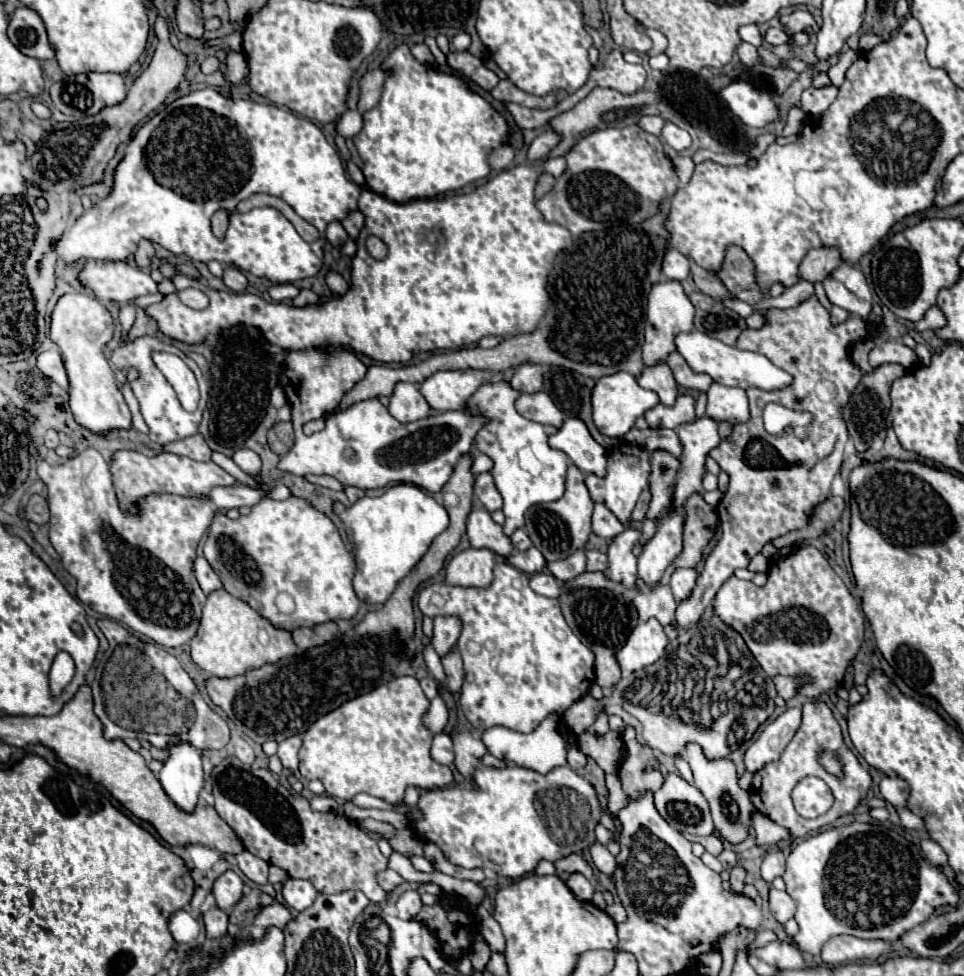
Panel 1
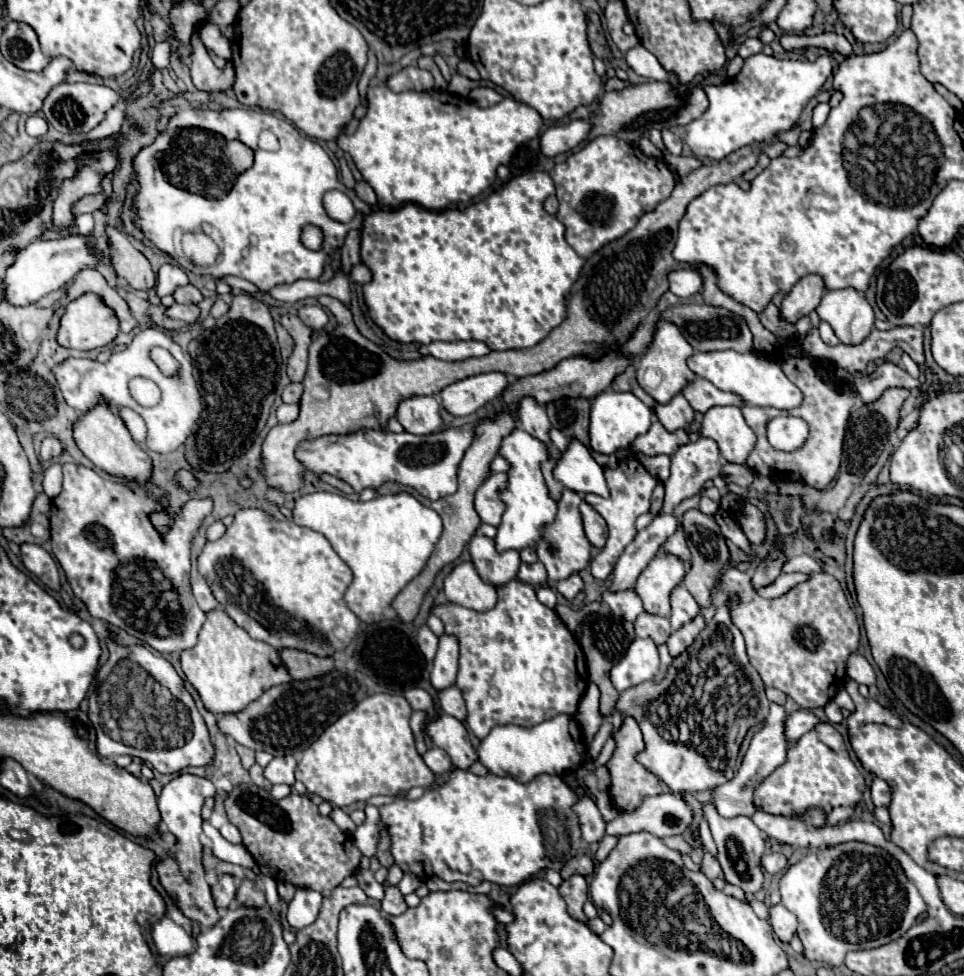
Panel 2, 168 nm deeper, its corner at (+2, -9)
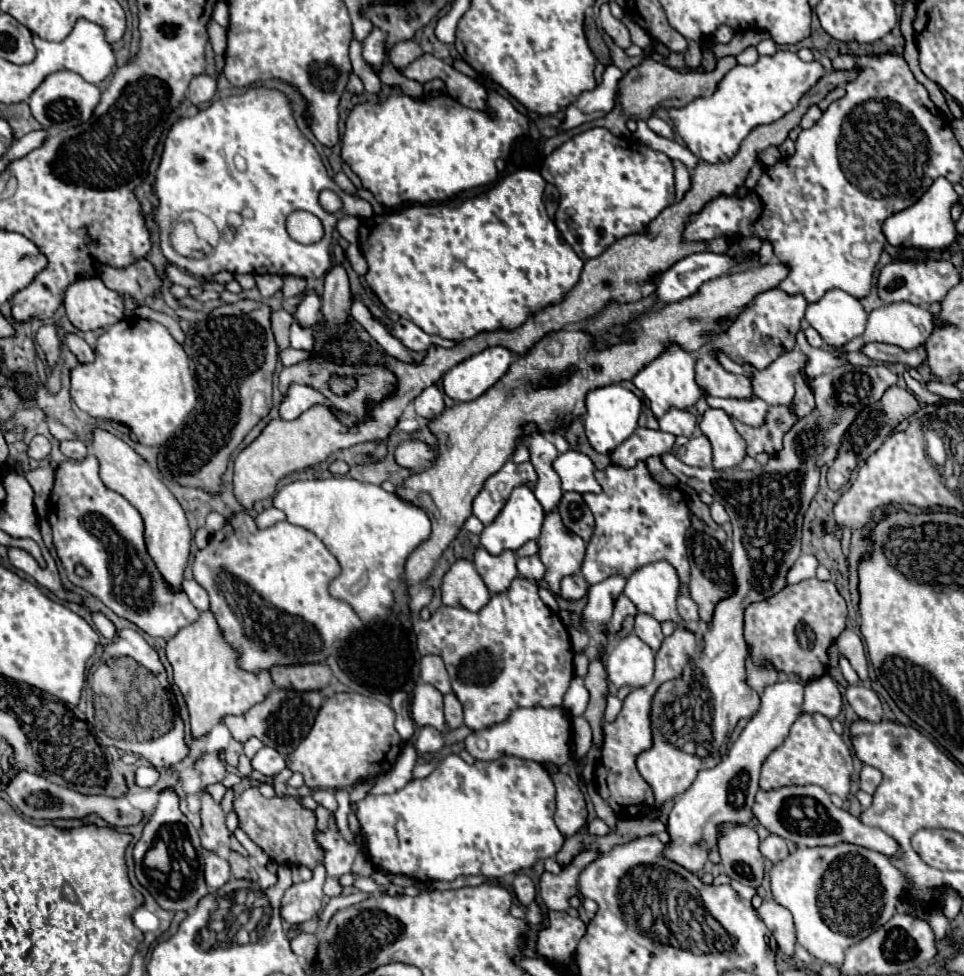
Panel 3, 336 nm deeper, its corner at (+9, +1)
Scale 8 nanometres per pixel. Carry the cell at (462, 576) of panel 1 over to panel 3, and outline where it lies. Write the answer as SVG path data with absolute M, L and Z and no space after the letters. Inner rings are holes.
M457 560L441 584L443 604L479 612L491 598L485 582L469 560Z

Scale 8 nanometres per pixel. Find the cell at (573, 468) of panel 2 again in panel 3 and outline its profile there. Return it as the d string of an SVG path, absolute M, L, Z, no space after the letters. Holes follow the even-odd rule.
M567 450L565 454L559 454L553 462L555 472L561 478L561 486L565 492L593 492L599 494L601 486L597 484L593 472L595 466L589 460L589 456L577 452L577 450Z

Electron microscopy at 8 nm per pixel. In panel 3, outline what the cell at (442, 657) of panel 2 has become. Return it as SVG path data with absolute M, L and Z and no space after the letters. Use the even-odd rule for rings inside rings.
M425 656L421 660L421 680L427 684L433 684L441 694L451 692L449 676L447 676L445 664L439 656Z

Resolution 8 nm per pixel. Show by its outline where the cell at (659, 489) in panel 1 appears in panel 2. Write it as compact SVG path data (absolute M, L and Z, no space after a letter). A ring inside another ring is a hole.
M660 552L636 580L636 594L644 602L644 610L658 616L670 614L670 592L684 578L684 562L680 556Z

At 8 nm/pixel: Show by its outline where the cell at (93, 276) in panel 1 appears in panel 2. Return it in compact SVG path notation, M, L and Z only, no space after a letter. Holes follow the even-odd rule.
M164 264L160 268L160 280L156 282L156 296L162 298L166 294L172 294L176 286L184 286L184 284L188 284L186 272L176 264Z

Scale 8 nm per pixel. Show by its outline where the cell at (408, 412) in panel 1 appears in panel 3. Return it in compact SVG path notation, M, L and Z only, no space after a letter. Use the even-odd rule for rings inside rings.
M429 386L425 388L415 400L413 400L413 406L415 406L415 412L417 416L429 420L429 418L435 418L443 408L443 394L437 386Z

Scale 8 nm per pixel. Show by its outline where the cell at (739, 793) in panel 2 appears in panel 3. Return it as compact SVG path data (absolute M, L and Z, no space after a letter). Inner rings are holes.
M775 682L767 686L761 696L761 710L749 720L741 736L733 742L729 754L711 770L701 770L693 786L685 790L673 804L667 816L667 832L671 836L669 844L663 848L663 856L671 862L687 868L689 872L699 872L707 864L709 852L717 848L719 826L723 824L749 824L753 814L753 798L759 790L759 770L765 758L783 744L789 734L791 724L801 714L803 702L803 682Z

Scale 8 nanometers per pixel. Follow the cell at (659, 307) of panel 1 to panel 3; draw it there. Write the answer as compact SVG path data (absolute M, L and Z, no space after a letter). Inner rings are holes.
M673 344L669 350L665 350L657 360L653 360L651 364L647 364L635 378L633 384L645 394L645 398L649 400L649 408L653 412L653 416L659 420L665 412L669 412L669 408L679 408L679 410L687 410L693 404L697 404L697 400L701 398L701 390L695 384L695 360L691 358L689 352L685 352L683 348L679 348L677 344Z

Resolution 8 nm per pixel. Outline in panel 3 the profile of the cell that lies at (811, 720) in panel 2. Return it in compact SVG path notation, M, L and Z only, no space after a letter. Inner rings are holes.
M829 676L815 678L805 686L805 702L803 702L803 712L809 714L823 714L827 718L837 718L843 708L843 698L839 688Z

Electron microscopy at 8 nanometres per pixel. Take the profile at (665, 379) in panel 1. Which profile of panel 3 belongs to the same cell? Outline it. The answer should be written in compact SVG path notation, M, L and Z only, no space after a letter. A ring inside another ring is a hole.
M671 408L661 420L659 420L659 428L663 432L675 434L675 436L693 436L697 418L693 414L689 414L687 410L679 410L679 408Z

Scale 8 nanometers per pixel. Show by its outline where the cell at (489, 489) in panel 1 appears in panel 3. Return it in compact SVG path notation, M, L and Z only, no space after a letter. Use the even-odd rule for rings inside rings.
M505 462L505 466L489 476L481 488L481 492L473 500L473 514L489 526L495 516L501 512L503 504L507 502L511 490L515 486L529 486L531 490L535 488L537 482L537 472L533 470L531 462L525 464L515 464L515 462Z

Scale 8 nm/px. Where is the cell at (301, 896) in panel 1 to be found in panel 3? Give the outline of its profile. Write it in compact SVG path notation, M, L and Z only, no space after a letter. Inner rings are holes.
M319 862L309 882L299 882L285 890L285 896L281 900L281 918L285 922L289 922L291 926L303 924L321 912L325 876L325 866Z

